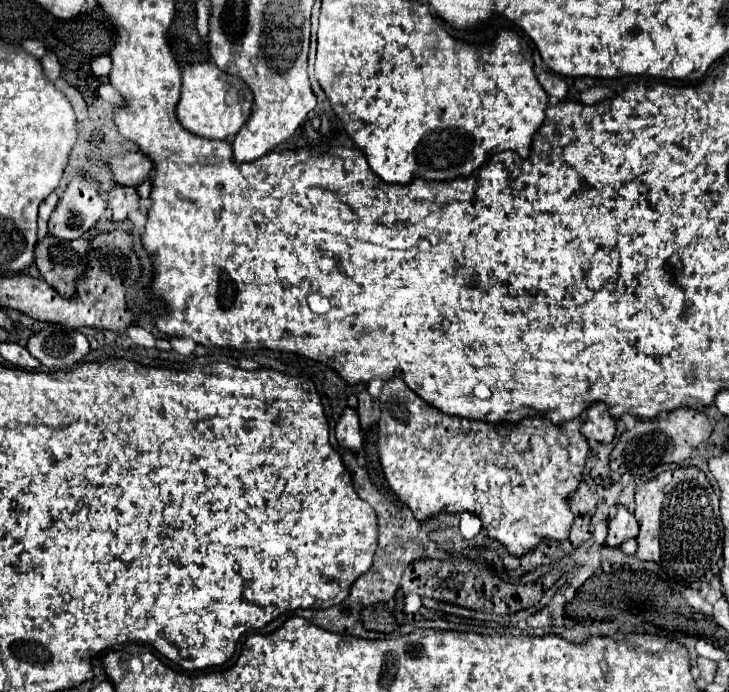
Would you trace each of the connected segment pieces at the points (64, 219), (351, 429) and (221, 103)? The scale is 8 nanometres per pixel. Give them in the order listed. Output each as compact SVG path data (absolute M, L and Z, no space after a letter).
M76 178L64 190L56 210L48 220L48 234L58 240L74 240L88 232L106 212L106 200L98 194L98 182Z
M352 408L344 410L344 414L336 424L336 438L338 438L338 444L350 452L358 452L362 448L362 432L360 432L356 410Z
M214 62L192 64L192 66L184 68L184 72L182 72L182 96L176 106L176 116L178 116L178 122L196 136L212 138L212 140L228 140L230 136L234 136L238 132L238 128L248 118L250 102L252 102L252 96L246 90L246 86L242 84L242 80L230 78L230 82L228 82L228 74L222 72L220 68L216 68Z

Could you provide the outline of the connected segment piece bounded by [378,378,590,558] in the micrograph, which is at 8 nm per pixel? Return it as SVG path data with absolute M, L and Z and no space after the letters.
M392 378L384 382L382 394L380 394L380 406L382 406L382 418L378 422L378 452L380 452L380 464L384 468L386 480L390 484L390 488L394 490L394 494L400 498L400 502L404 502L412 514L416 516L416 520L424 522L436 514L462 514L462 512L470 512L476 514L482 520L482 530L486 530L488 538L498 540L512 556L520 558L526 552L534 550L536 544L540 544L542 540L554 540L554 542L564 542L570 534L570 526L574 522L574 514L570 510L570 498L576 492L580 480L582 480L582 472L584 472L584 464L588 460L588 452L590 446L586 442L586 438L580 434L582 428L582 418L576 418L572 422L554 426L550 420L546 418L524 418L522 422L518 422L518 434L498 434L500 428L504 428L504 424L484 424L484 422L476 422L476 420L468 420L468 418L460 418L460 416L448 416L442 414L440 410L436 410L434 406L426 404L418 394L414 394L404 382L402 378Z

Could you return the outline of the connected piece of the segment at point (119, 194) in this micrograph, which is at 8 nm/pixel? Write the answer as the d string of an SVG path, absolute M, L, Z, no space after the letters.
M114 186L108 192L108 208L112 210L112 220L114 222L122 222L126 220L126 214L130 214L132 210L138 210L138 194L134 188L130 186Z

